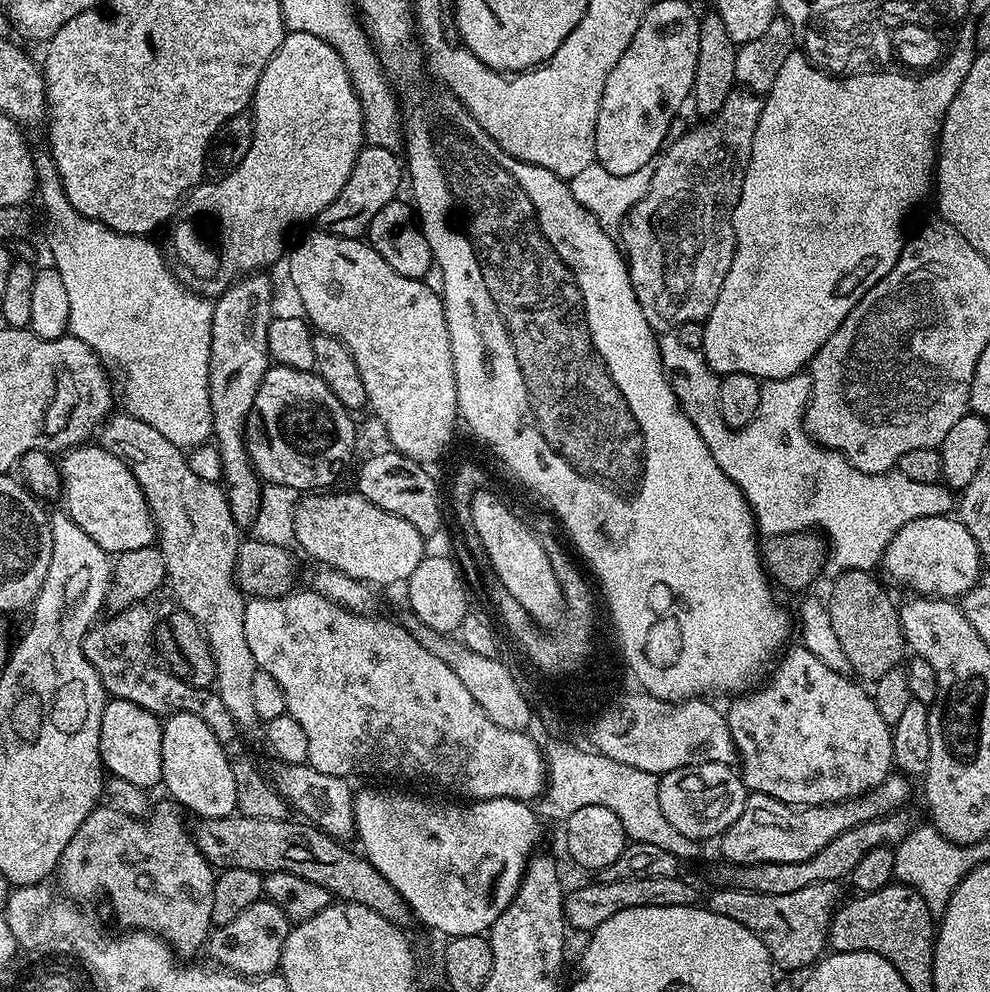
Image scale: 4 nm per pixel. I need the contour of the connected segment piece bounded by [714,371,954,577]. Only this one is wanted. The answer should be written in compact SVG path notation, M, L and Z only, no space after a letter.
M807 371L803 372L795 372L793 376L788 376L784 380L766 380L763 381L762 384L762 398L758 402L758 414L754 414L754 418L747 424L746 427L744 428L738 428L735 429L731 434L728 434L728 437L725 438L724 441L721 442L720 445L715 445L714 448L714 455L716 457L716 461L718 462L718 466L720 469L724 471L726 474L726 478L730 478L732 481L734 481L737 486L740 487L742 490L742 494L744 497L748 499L748 505L752 507L752 516L756 520L756 527L759 529L761 533L765 537L769 536L778 536L778 535L784 535L784 534L790 534L791 532L806 532L809 530L819 530L821 533L826 534L826 540L827 543L830 545L830 555L828 557L828 563L826 565L827 571L831 573L833 577L837 577L842 575L844 572L849 572L850 570L862 570L863 572L872 572L873 569L875 569L875 564L876 567L883 561L884 559L884 551L886 550L886 546L891 542L891 540L894 538L894 534L898 534L898 530L902 526L906 526L906 522L914 522L918 518L930 518L931 516L946 516L949 515L953 511L954 508L954 496L951 491L943 483L938 483L938 484L927 484L926 482L914 482L914 478L906 478L903 476L902 473L898 470L893 470L890 472L886 472L883 474L870 474L869 472L863 472L862 470L858 470L853 466L852 463L848 461L847 458L845 458L842 454L838 454L837 452L831 452L829 448L821 448L819 444L816 443L815 440L812 439L811 436L808 435L808 432L804 429L804 412L808 408L808 399L810 398L810 394L812 393L812 378L811 375Z

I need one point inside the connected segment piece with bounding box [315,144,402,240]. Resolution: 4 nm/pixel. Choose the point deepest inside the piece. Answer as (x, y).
(373, 183)

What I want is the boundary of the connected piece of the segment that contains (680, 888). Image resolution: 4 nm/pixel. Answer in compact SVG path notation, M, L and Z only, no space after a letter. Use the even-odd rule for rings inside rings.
M630 878L626 881L614 881L601 884L584 884L567 893L564 897L564 914L569 929L577 928L583 934L591 934L606 918L614 918L618 910L630 910L634 906L686 906L695 905L696 888L687 884L684 878Z

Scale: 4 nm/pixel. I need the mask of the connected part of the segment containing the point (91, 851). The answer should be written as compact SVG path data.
M175 803L160 804L151 809L147 819L127 816L109 808L97 806L78 826L78 834L70 838L62 850L58 877L63 895L73 901L105 900L112 916L124 930L150 932L172 945L180 958L192 958L196 951L207 945L213 931L214 882L217 873L192 840L189 825L184 825L185 813Z

